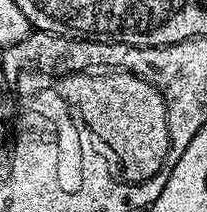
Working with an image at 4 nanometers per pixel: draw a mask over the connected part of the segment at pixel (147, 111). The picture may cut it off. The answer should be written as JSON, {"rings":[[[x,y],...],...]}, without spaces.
{"rings":[[[128,72],[67,74],[61,79],[61,94],[65,94],[65,98],[73,98],[73,102],[85,110],[89,126],[97,126],[97,130],[101,130],[100,141],[105,146],[111,144],[124,155],[124,163],[128,165],[127,176],[157,176],[162,171],[170,155],[166,104],[162,94],[149,81]]]}

